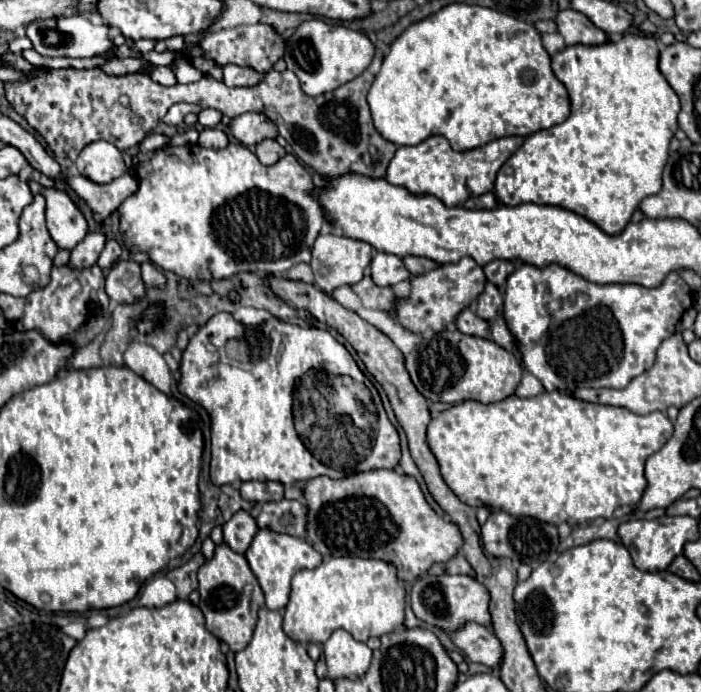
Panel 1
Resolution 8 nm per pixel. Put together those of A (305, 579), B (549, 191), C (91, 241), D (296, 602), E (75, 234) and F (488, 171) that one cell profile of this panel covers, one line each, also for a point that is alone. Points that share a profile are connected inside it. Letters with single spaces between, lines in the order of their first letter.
A D
B
C
E
F

